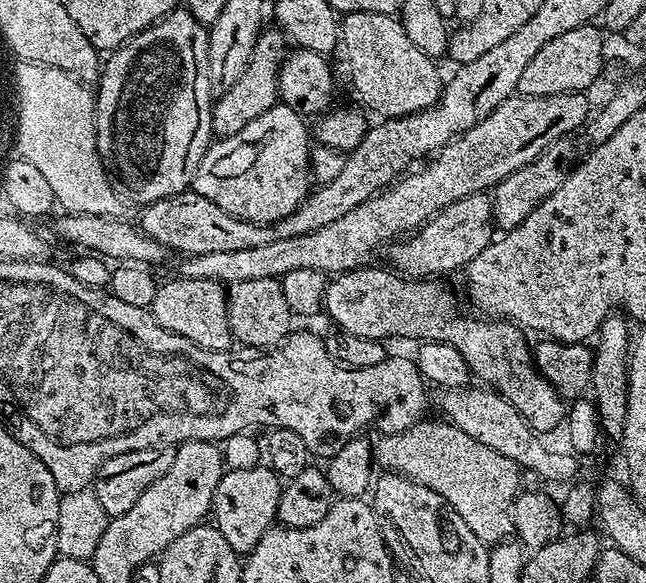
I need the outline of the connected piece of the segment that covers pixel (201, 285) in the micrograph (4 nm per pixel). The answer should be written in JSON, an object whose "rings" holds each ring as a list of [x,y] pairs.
{"rings":[[[180,276],[157,287],[151,306],[152,317],[166,330],[190,338],[198,346],[215,352],[227,352],[233,347],[232,331],[228,321],[228,293],[225,285],[206,278]]]}

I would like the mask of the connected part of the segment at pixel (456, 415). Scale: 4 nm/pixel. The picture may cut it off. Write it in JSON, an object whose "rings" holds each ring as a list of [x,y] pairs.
{"rings":[[[489,388],[445,389],[440,395],[441,412],[449,423],[469,434],[487,448],[498,450],[525,471],[532,471],[548,480],[572,482],[579,477],[581,457],[574,450],[570,428],[564,424],[553,431],[533,429],[524,415],[504,396]]]}

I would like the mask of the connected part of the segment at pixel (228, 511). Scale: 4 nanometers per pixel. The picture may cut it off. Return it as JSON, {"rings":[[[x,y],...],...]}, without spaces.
{"rings":[[[258,463],[246,470],[228,470],[218,482],[212,499],[214,527],[238,554],[251,552],[268,528],[273,527],[282,491],[282,480],[275,469]]]}

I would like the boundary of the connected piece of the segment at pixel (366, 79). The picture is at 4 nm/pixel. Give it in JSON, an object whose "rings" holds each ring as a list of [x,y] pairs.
{"rings":[[[347,13],[342,20],[342,52],[343,48],[348,72],[352,75],[352,88],[369,113],[377,112],[380,118],[409,116],[439,102],[442,76],[440,80],[437,61],[422,54],[422,50],[410,42],[410,34],[406,34],[395,15]]]}

